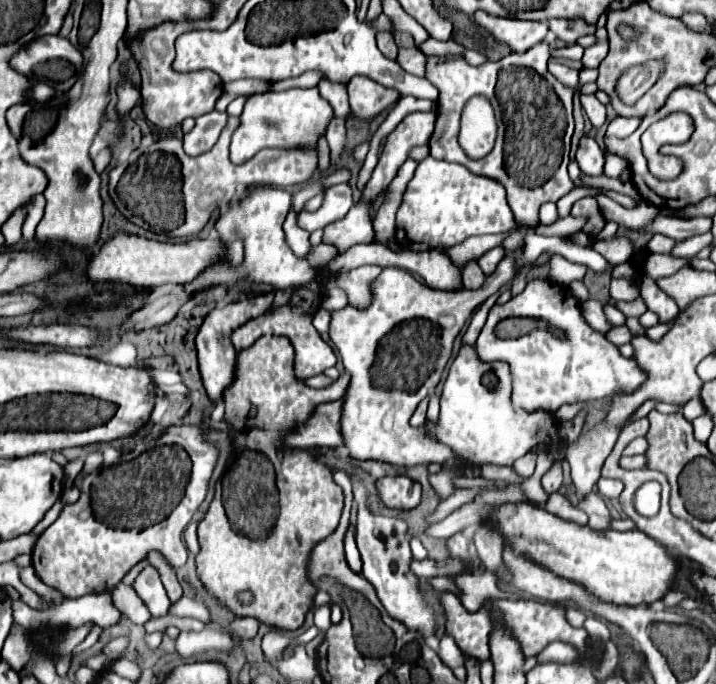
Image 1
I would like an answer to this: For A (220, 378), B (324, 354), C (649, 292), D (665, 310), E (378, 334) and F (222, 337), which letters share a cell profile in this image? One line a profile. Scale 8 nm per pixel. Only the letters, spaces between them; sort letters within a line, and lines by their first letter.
A F
B
C D
E

